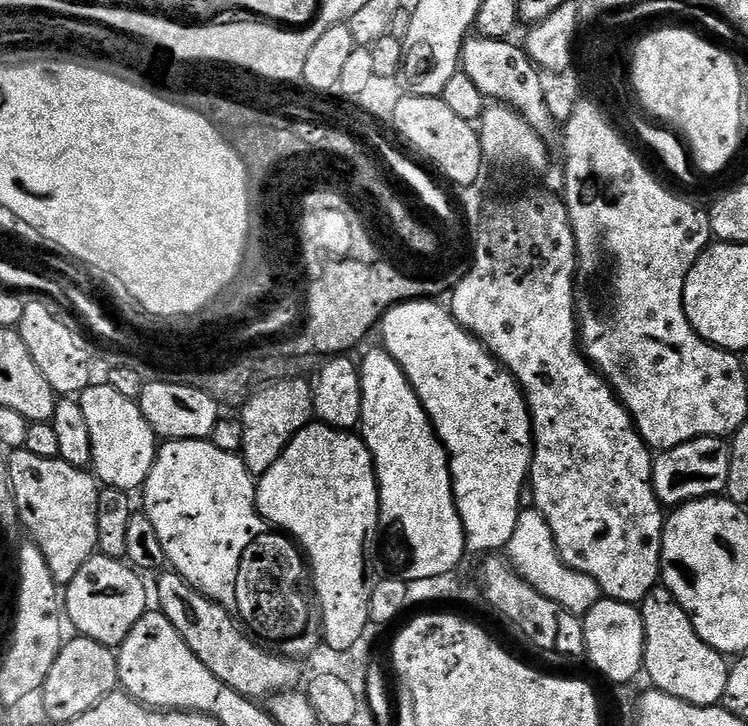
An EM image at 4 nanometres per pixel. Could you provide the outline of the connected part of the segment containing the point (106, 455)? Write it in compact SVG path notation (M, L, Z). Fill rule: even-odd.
M107 382L89 383L84 391L79 393L78 399L90 436L90 468L95 479L101 485L117 490L139 489L148 476L158 447L158 437L152 431L150 422L146 422L139 403L123 390L111 388Z

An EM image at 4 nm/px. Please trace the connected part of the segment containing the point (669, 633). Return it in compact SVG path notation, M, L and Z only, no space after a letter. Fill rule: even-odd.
M663 586L653 588L652 591L644 595L643 600L639 601L638 609L644 627L642 672L645 677L648 675L652 679L651 687L657 692L664 692L687 704L719 705L728 677L728 664L725 657L710 646L706 646L706 642L702 642L702 638L698 638L694 626L688 620L688 613L676 605L668 589Z

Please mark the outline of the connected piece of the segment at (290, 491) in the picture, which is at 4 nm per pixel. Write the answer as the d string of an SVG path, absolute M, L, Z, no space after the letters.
M309 422L292 434L280 456L259 473L254 484L254 503L256 511L269 525L277 524L304 547L308 564L312 567L311 586L318 608L320 604L318 624L320 620L325 642L332 648L351 649L366 623L364 543L368 540L368 527L372 520L374 524L374 513L378 508L376 474L372 470L372 455L368 453L368 447L355 431Z

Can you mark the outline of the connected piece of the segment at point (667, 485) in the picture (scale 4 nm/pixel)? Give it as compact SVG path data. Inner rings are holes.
M703 436L690 442L682 442L673 448L663 449L653 459L650 469L652 492L664 506L679 506L690 500L703 500L706 496L725 491L727 466L725 445L717 437Z

